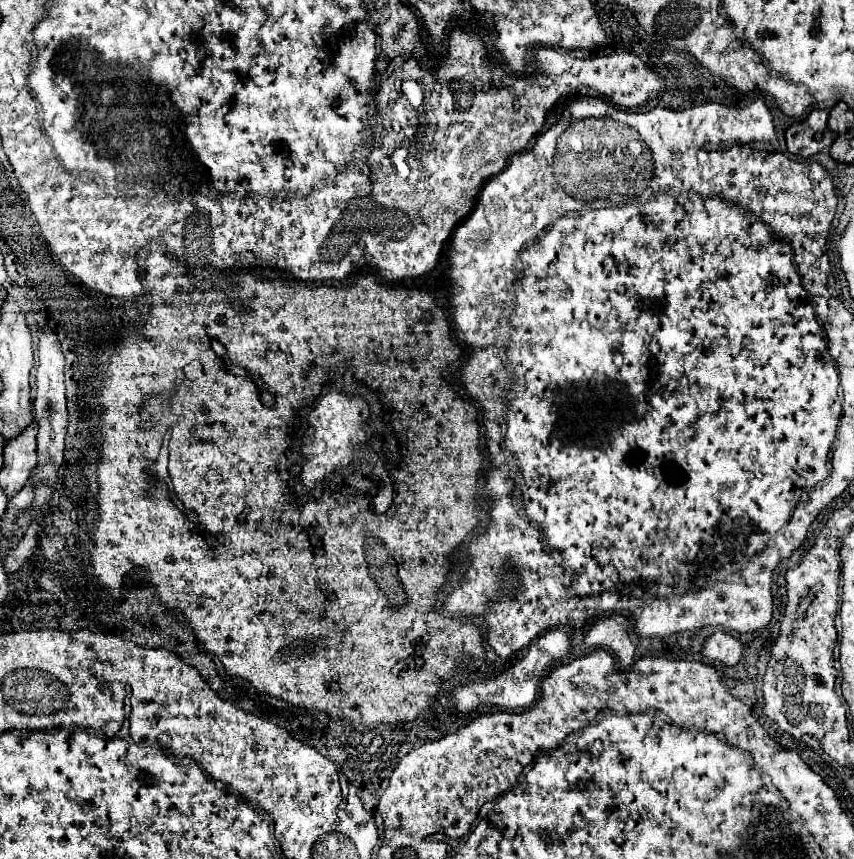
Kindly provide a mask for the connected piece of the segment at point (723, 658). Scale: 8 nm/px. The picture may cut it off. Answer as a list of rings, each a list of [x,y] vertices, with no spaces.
[[[715,632],[711,634],[701,648],[701,654],[709,660],[717,660],[725,666],[735,666],[743,654],[743,646],[739,640],[735,640],[727,632]]]

